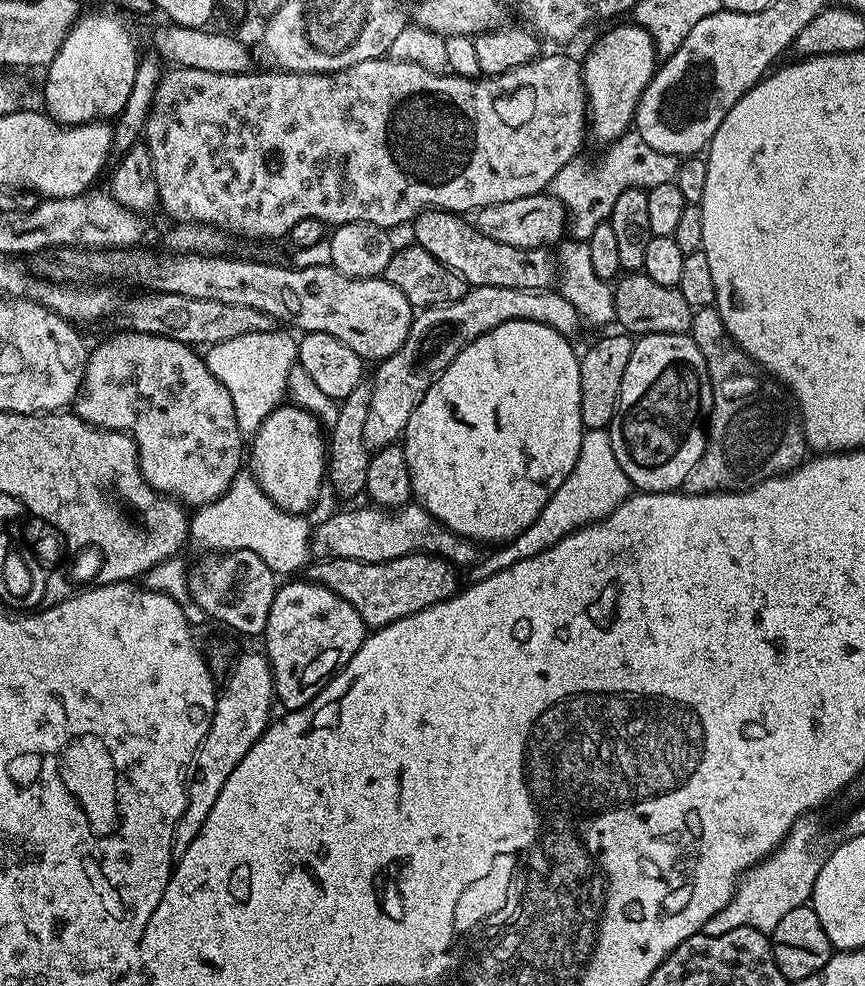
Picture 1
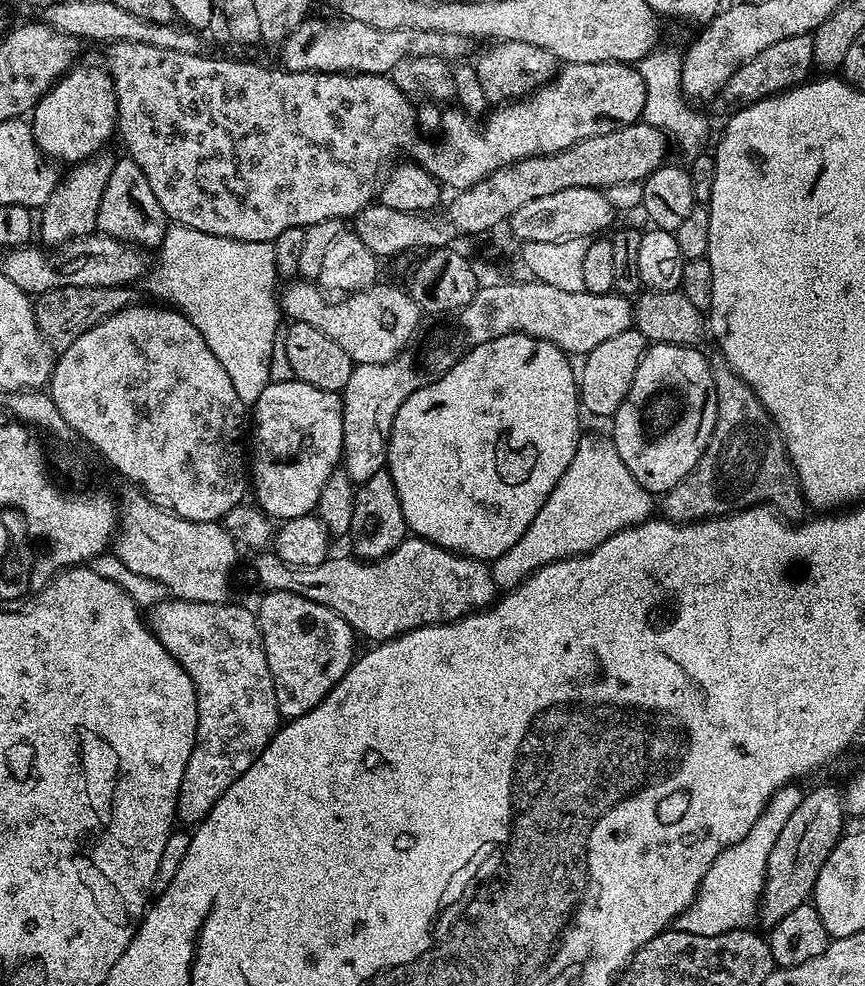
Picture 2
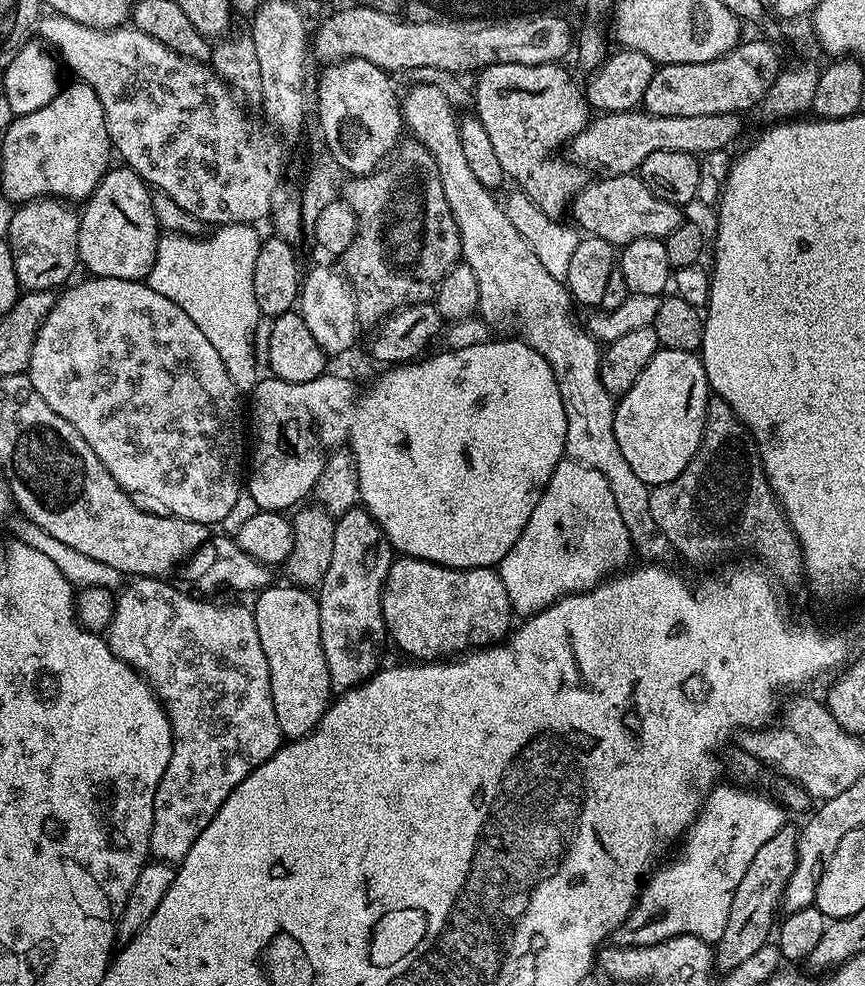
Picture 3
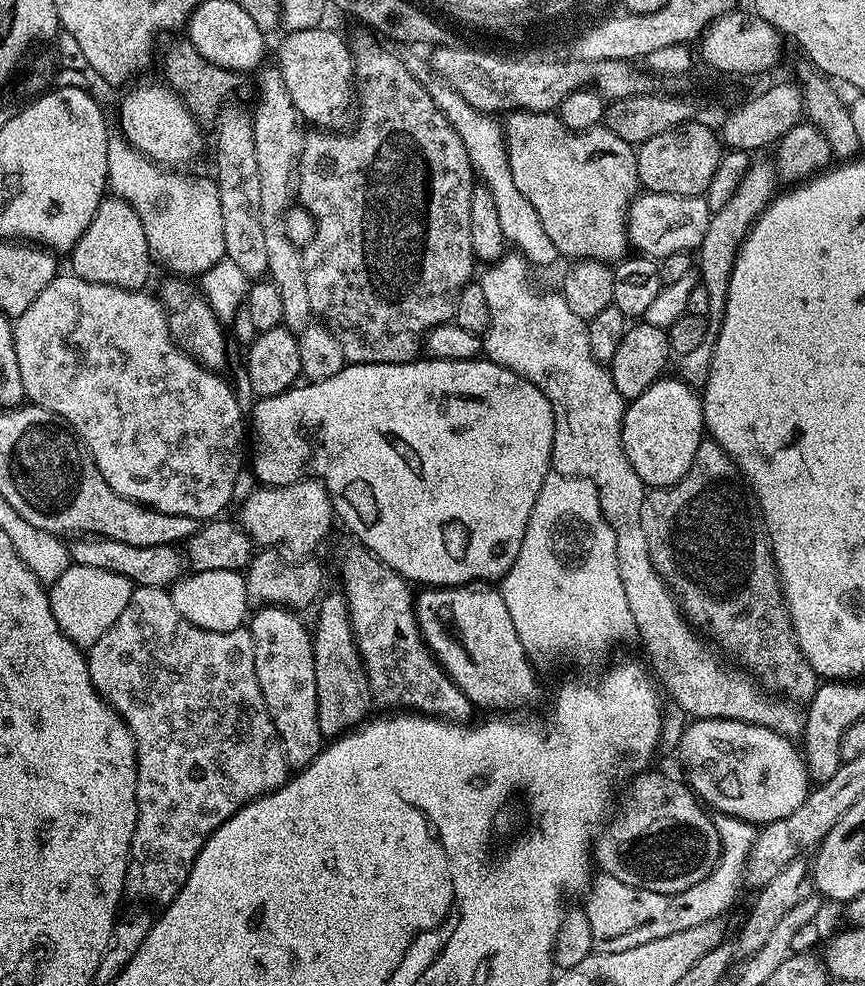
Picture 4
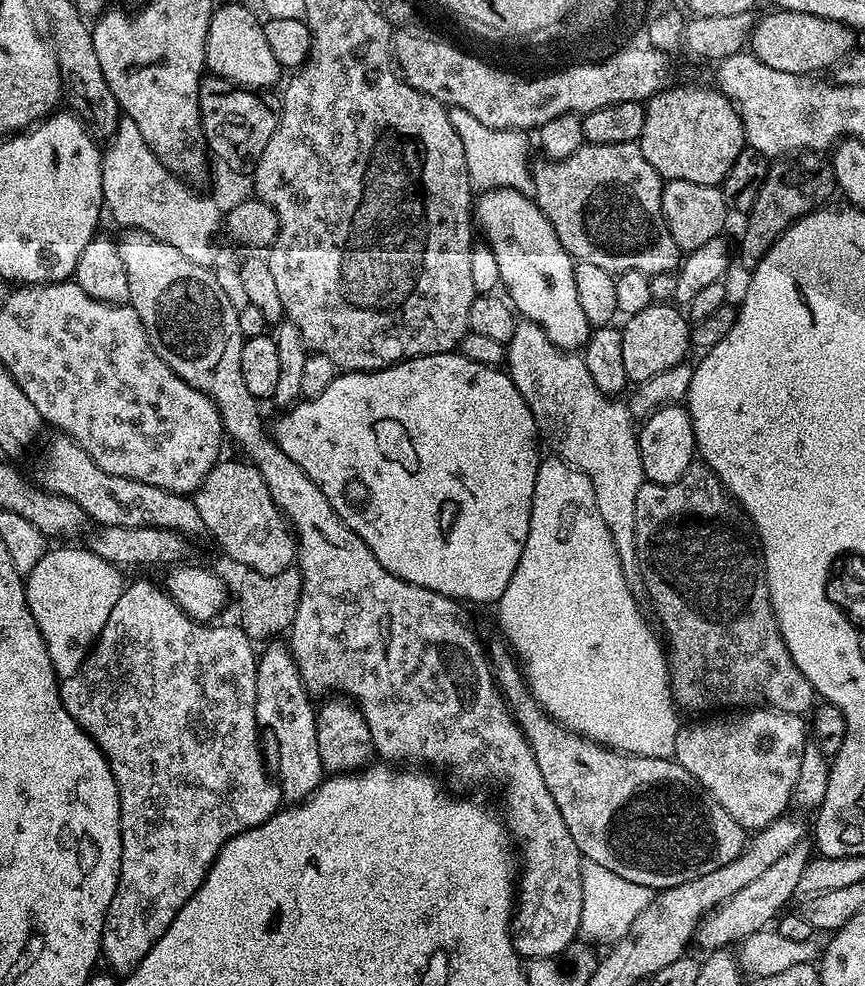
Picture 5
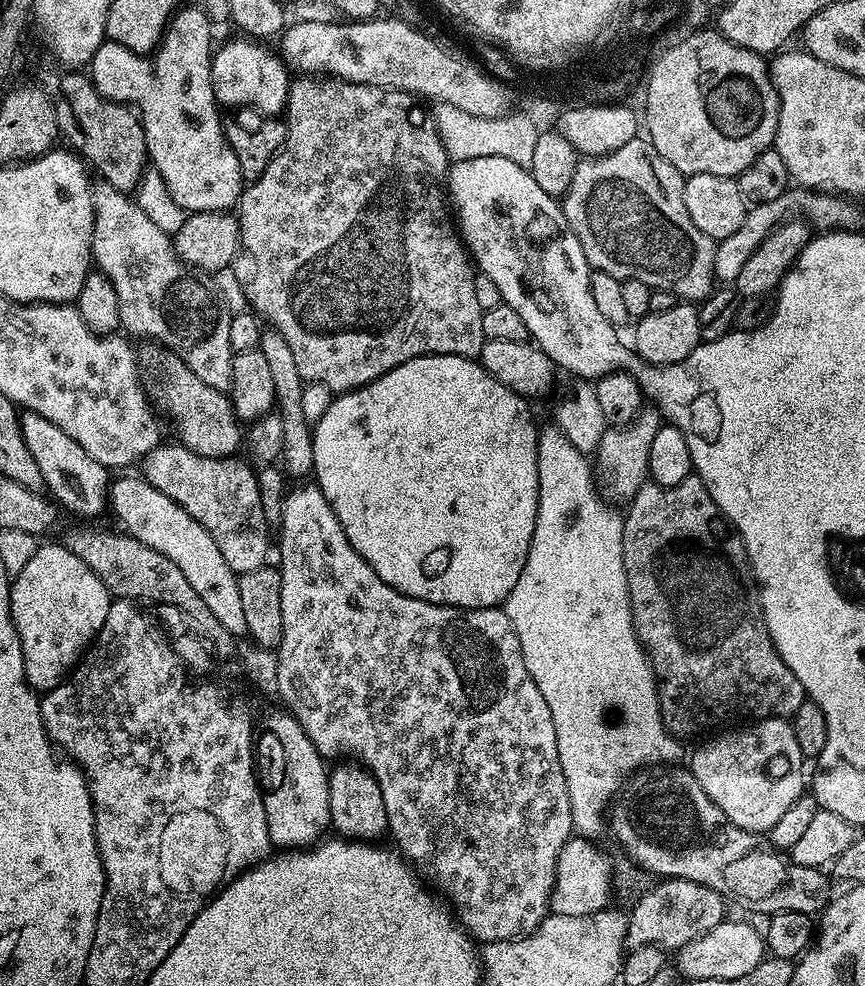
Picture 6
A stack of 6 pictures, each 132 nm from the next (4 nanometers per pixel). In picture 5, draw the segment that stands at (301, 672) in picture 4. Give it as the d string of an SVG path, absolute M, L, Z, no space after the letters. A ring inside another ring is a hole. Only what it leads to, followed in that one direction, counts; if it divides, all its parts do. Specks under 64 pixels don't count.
M268 642L263 645L256 662L256 722L261 729L269 728L276 739L276 772L280 795L289 805L304 800L325 779L322 758L318 755L318 734L316 733L316 708L313 697L304 688L298 666L287 643Z

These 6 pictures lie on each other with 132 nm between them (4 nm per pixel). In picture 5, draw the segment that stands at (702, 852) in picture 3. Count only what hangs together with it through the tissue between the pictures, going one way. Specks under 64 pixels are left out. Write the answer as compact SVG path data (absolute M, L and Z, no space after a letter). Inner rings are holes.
M585 863L582 870L580 936L583 939L597 940L603 946L615 944L630 931L642 910L646 910L653 899L653 889L638 886L638 882L626 882L626 878L618 878L618 874L606 870L606 866Z

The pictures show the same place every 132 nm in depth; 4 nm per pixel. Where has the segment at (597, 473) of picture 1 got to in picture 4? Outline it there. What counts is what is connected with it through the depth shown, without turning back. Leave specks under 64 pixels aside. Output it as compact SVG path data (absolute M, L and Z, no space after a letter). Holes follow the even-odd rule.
M552 470L542 482L542 490L538 490L538 498L534 498L534 510L530 510L530 522L526 522L526 534L522 538L522 546L518 550L518 558L514 558L514 566L504 579L499 581L498 587L502 594L502 602L506 602L506 610L510 610L510 618L514 621L514 630L518 630L518 642L526 650L526 654L533 661L540 662L547 656L560 656L563 652L581 652L584 656L596 656L607 650L611 644L624 640L634 632L630 606L626 603L626 590L622 590L622 577L618 574L618 542L614 538L614 530L610 522L602 514L602 506L598 498L598 490L594 482L581 476L567 476Z

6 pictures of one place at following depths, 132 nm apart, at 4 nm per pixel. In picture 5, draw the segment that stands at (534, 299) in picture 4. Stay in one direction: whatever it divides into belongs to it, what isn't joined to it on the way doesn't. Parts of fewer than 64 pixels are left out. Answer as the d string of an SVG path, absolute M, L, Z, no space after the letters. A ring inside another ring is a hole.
M521 319L508 339L506 371L524 395L526 406L530 406L543 443L545 440L555 455L590 478L598 514L602 514L602 522L606 522L614 538L624 577L632 589L639 589L642 581L636 557L634 510L638 506L638 490L642 490L646 481L638 428L627 403L598 390L583 355L558 348L533 320Z

